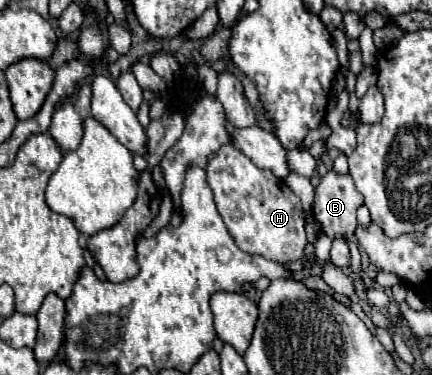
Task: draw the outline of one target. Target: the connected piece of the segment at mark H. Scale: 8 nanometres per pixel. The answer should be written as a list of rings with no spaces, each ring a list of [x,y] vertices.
[[[230,143],[222,145],[206,165],[208,185],[214,193],[214,203],[218,213],[234,239],[234,243],[252,255],[262,255],[266,259],[288,263],[296,261],[306,245],[306,231],[304,231],[304,209],[300,197],[278,179],[276,175],[266,169],[258,169],[244,153],[234,149]]]

